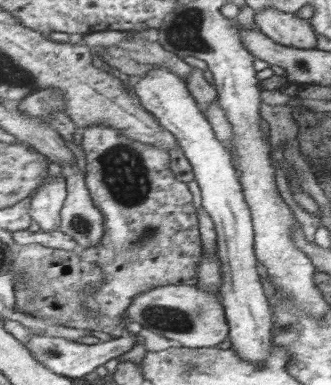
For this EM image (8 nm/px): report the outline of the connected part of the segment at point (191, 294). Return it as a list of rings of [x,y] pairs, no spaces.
[[[165,285],[142,292],[130,305],[127,319],[168,339],[180,341],[187,348],[214,348],[230,336],[228,319],[218,294],[190,285]]]

